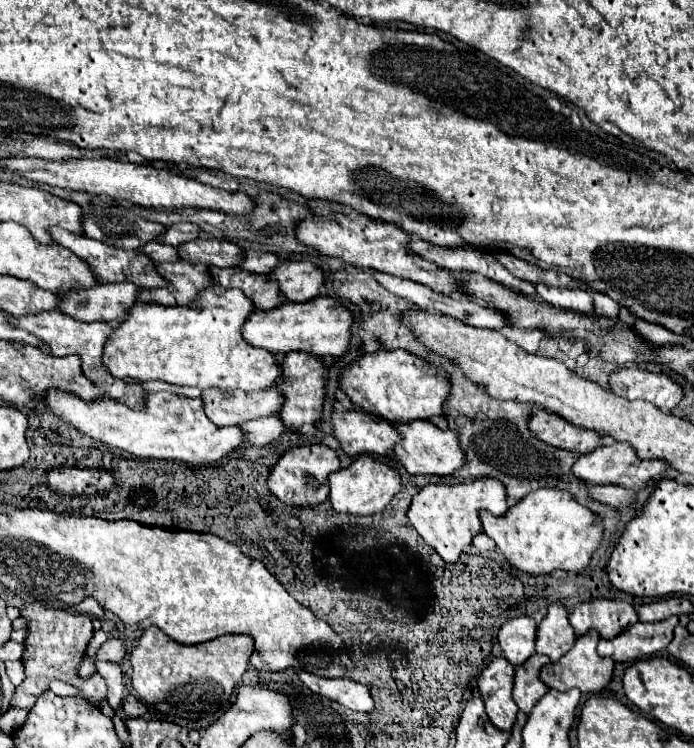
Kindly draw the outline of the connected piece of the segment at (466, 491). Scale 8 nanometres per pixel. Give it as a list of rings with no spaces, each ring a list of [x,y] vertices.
[[[482,478],[476,482],[458,482],[458,484],[428,484],[424,486],[410,504],[408,518],[414,530],[430,544],[446,562],[458,562],[466,546],[472,544],[472,538],[482,532],[480,510],[486,508],[492,514],[506,514],[506,488],[500,480]]]

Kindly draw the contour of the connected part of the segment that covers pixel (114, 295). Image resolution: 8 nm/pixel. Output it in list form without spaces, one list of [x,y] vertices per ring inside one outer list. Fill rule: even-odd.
[[[98,284],[76,294],[60,294],[64,306],[60,310],[82,322],[124,322],[140,294],[138,286],[128,284]]]

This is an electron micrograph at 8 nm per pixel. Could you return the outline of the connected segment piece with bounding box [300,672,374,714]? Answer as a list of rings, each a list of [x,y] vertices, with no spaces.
[[[300,672],[300,680],[312,692],[336,700],[350,710],[366,712],[366,714],[374,710],[374,700],[370,696],[370,690],[364,684],[358,684],[350,678],[320,678],[310,672]]]

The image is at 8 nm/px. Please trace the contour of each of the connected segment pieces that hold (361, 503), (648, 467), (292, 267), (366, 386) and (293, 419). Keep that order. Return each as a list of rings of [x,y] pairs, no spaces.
[[[364,454],[358,456],[348,468],[342,468],[330,476],[330,502],[336,512],[358,514],[358,516],[378,514],[388,506],[394,494],[400,492],[400,488],[402,488],[400,474],[394,468]]]
[[[616,442],[616,444],[600,446],[598,450],[580,456],[572,470],[584,482],[592,482],[592,484],[620,484],[620,486],[626,486],[626,488],[638,492],[638,490],[644,490],[646,486],[650,486],[654,480],[658,480],[664,474],[666,468],[668,468],[668,462],[664,462],[662,458],[652,458],[652,460],[640,458],[632,450],[632,446],[628,446],[626,442]]]
[[[284,260],[272,272],[272,278],[278,280],[280,290],[286,300],[304,302],[320,294],[326,278],[324,272],[312,262],[290,262]]]
[[[380,350],[376,354],[360,356],[340,380],[340,388],[362,410],[376,414],[390,424],[404,424],[412,420],[428,420],[444,414],[450,398],[450,376],[436,364],[408,352],[408,350]]]
[[[289,352],[282,362],[282,370],[284,376],[278,382],[278,390],[284,390],[286,402],[278,418],[286,424],[288,430],[302,428],[304,424],[316,424],[322,418],[322,406],[324,406],[326,384],[328,384],[328,366],[314,354]]]

